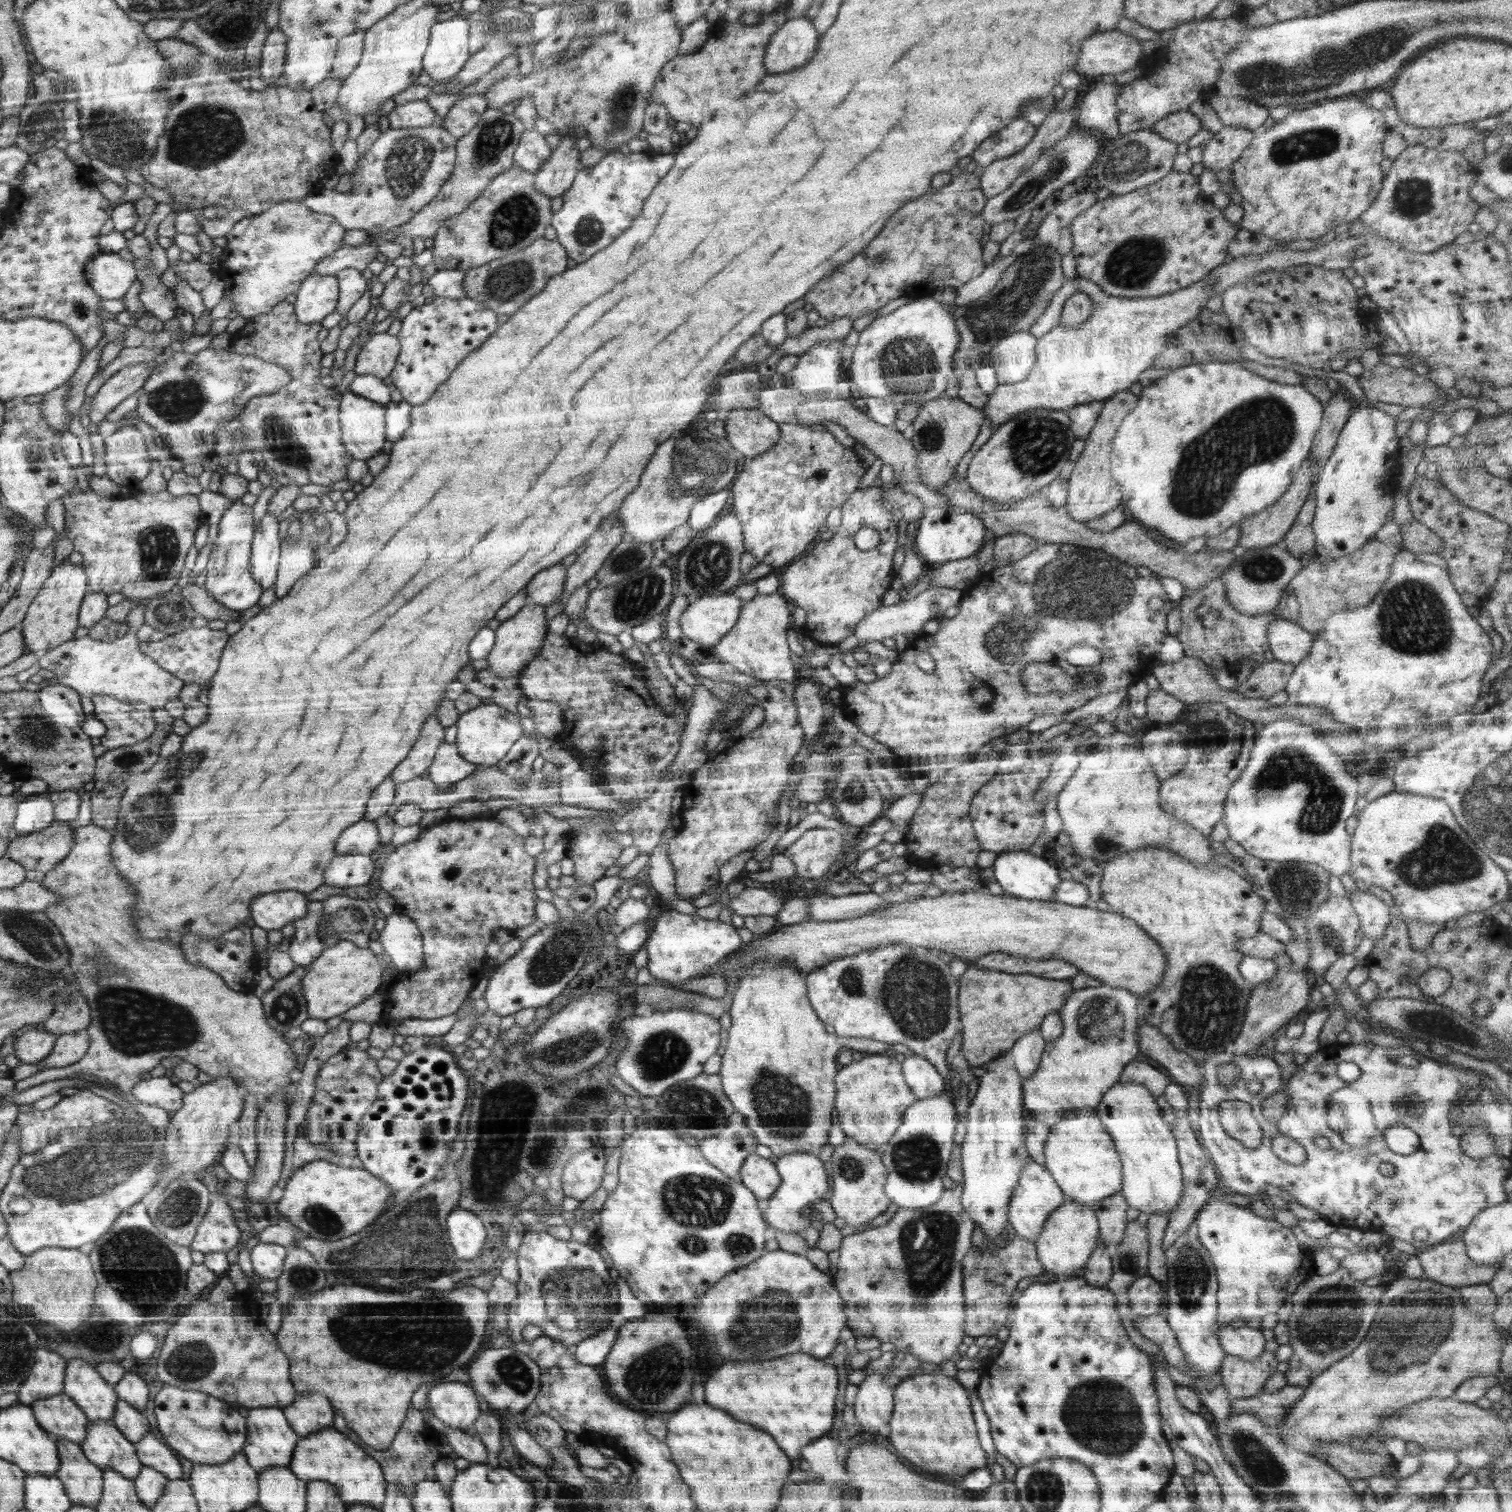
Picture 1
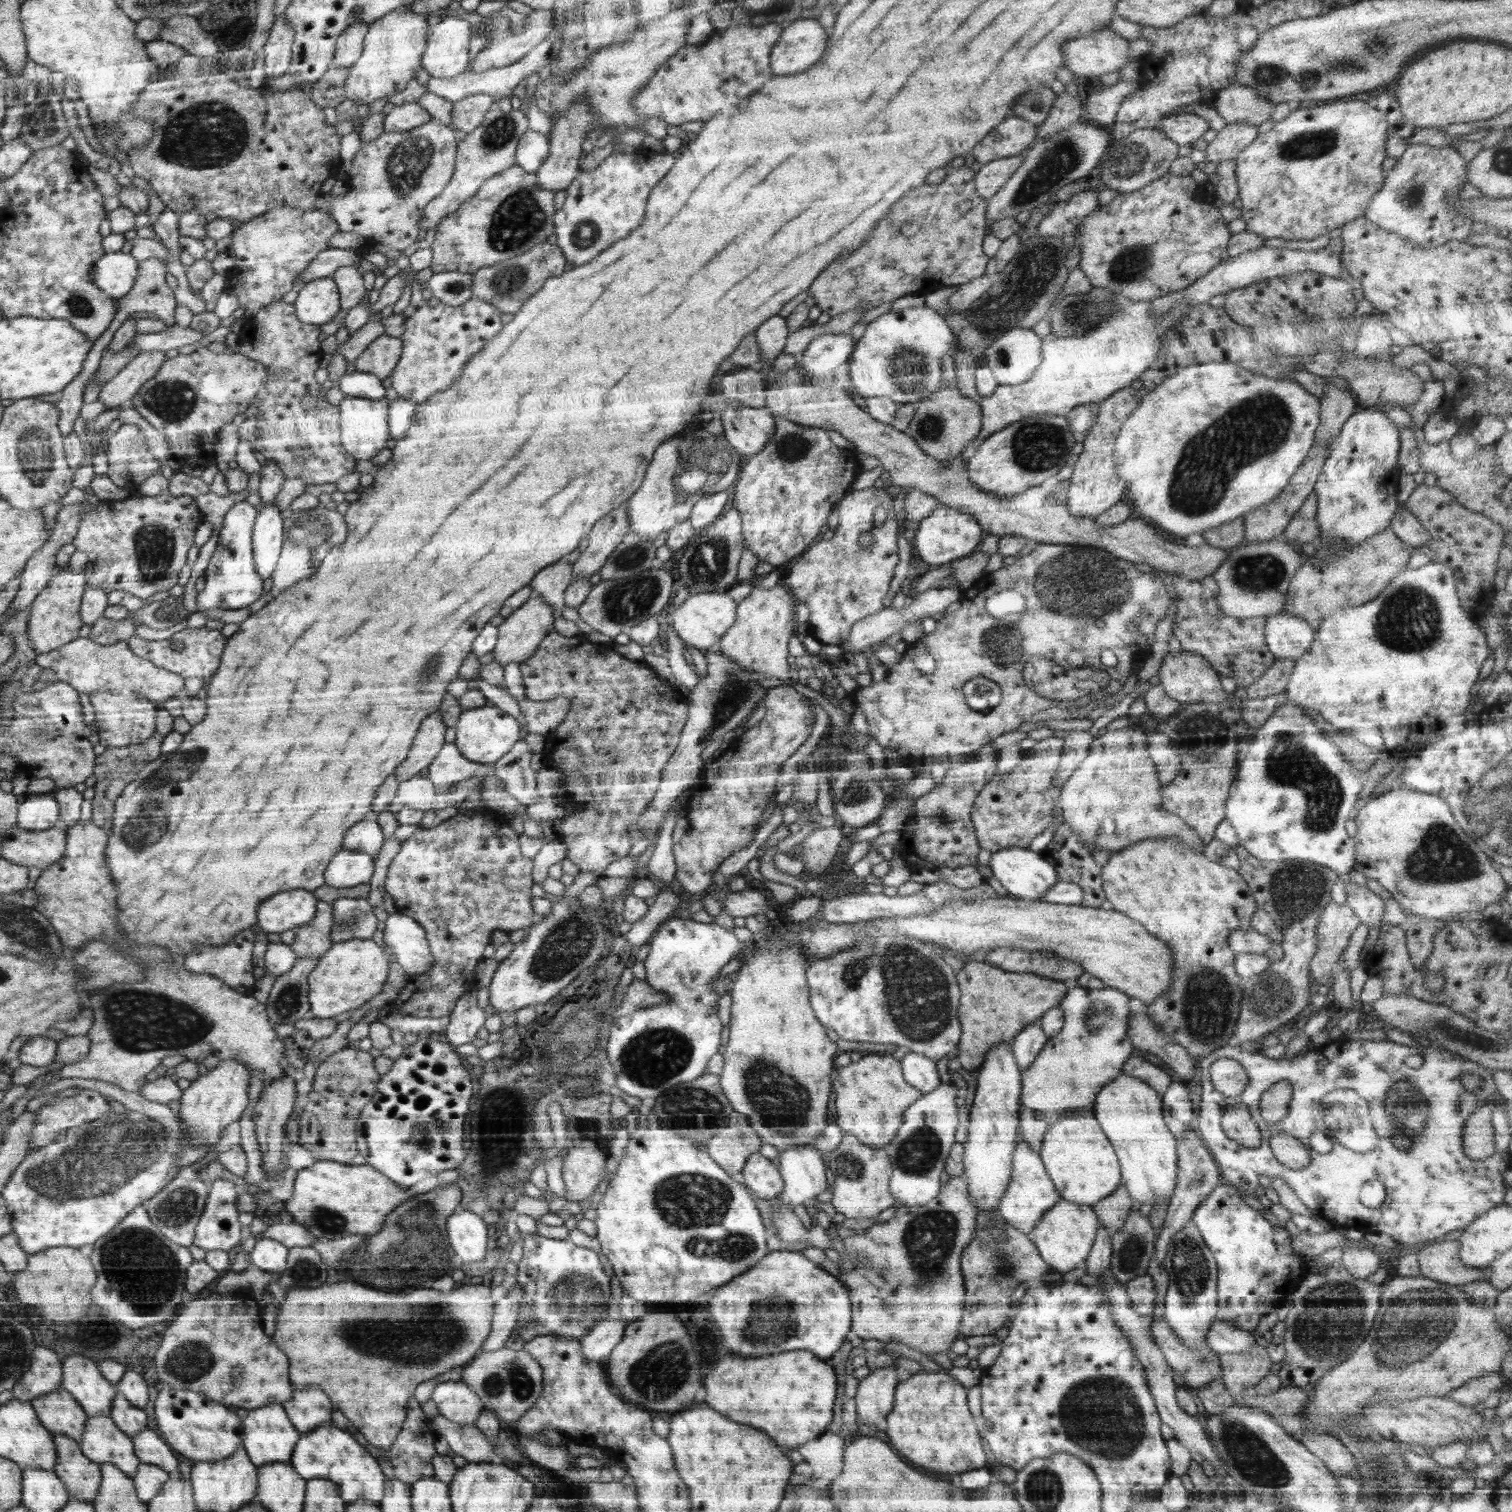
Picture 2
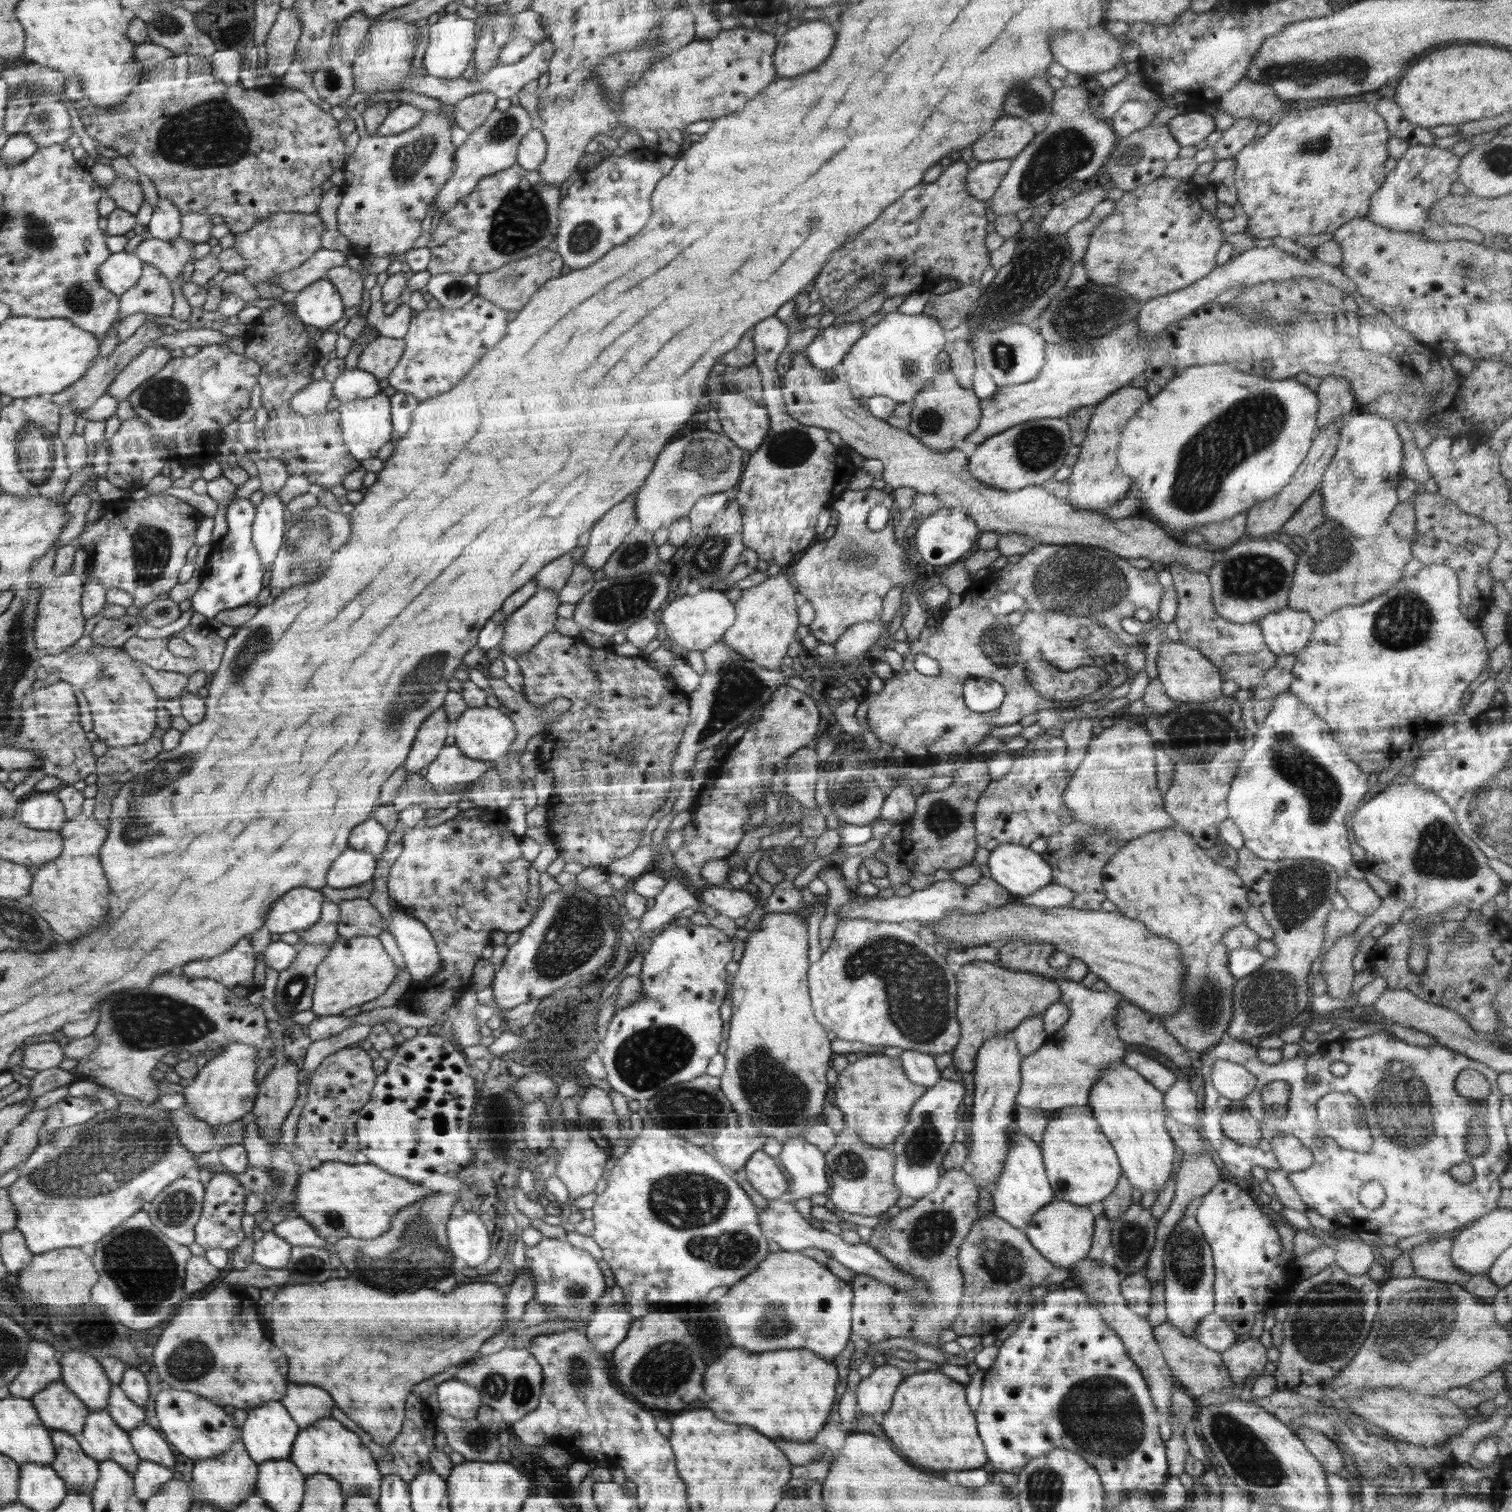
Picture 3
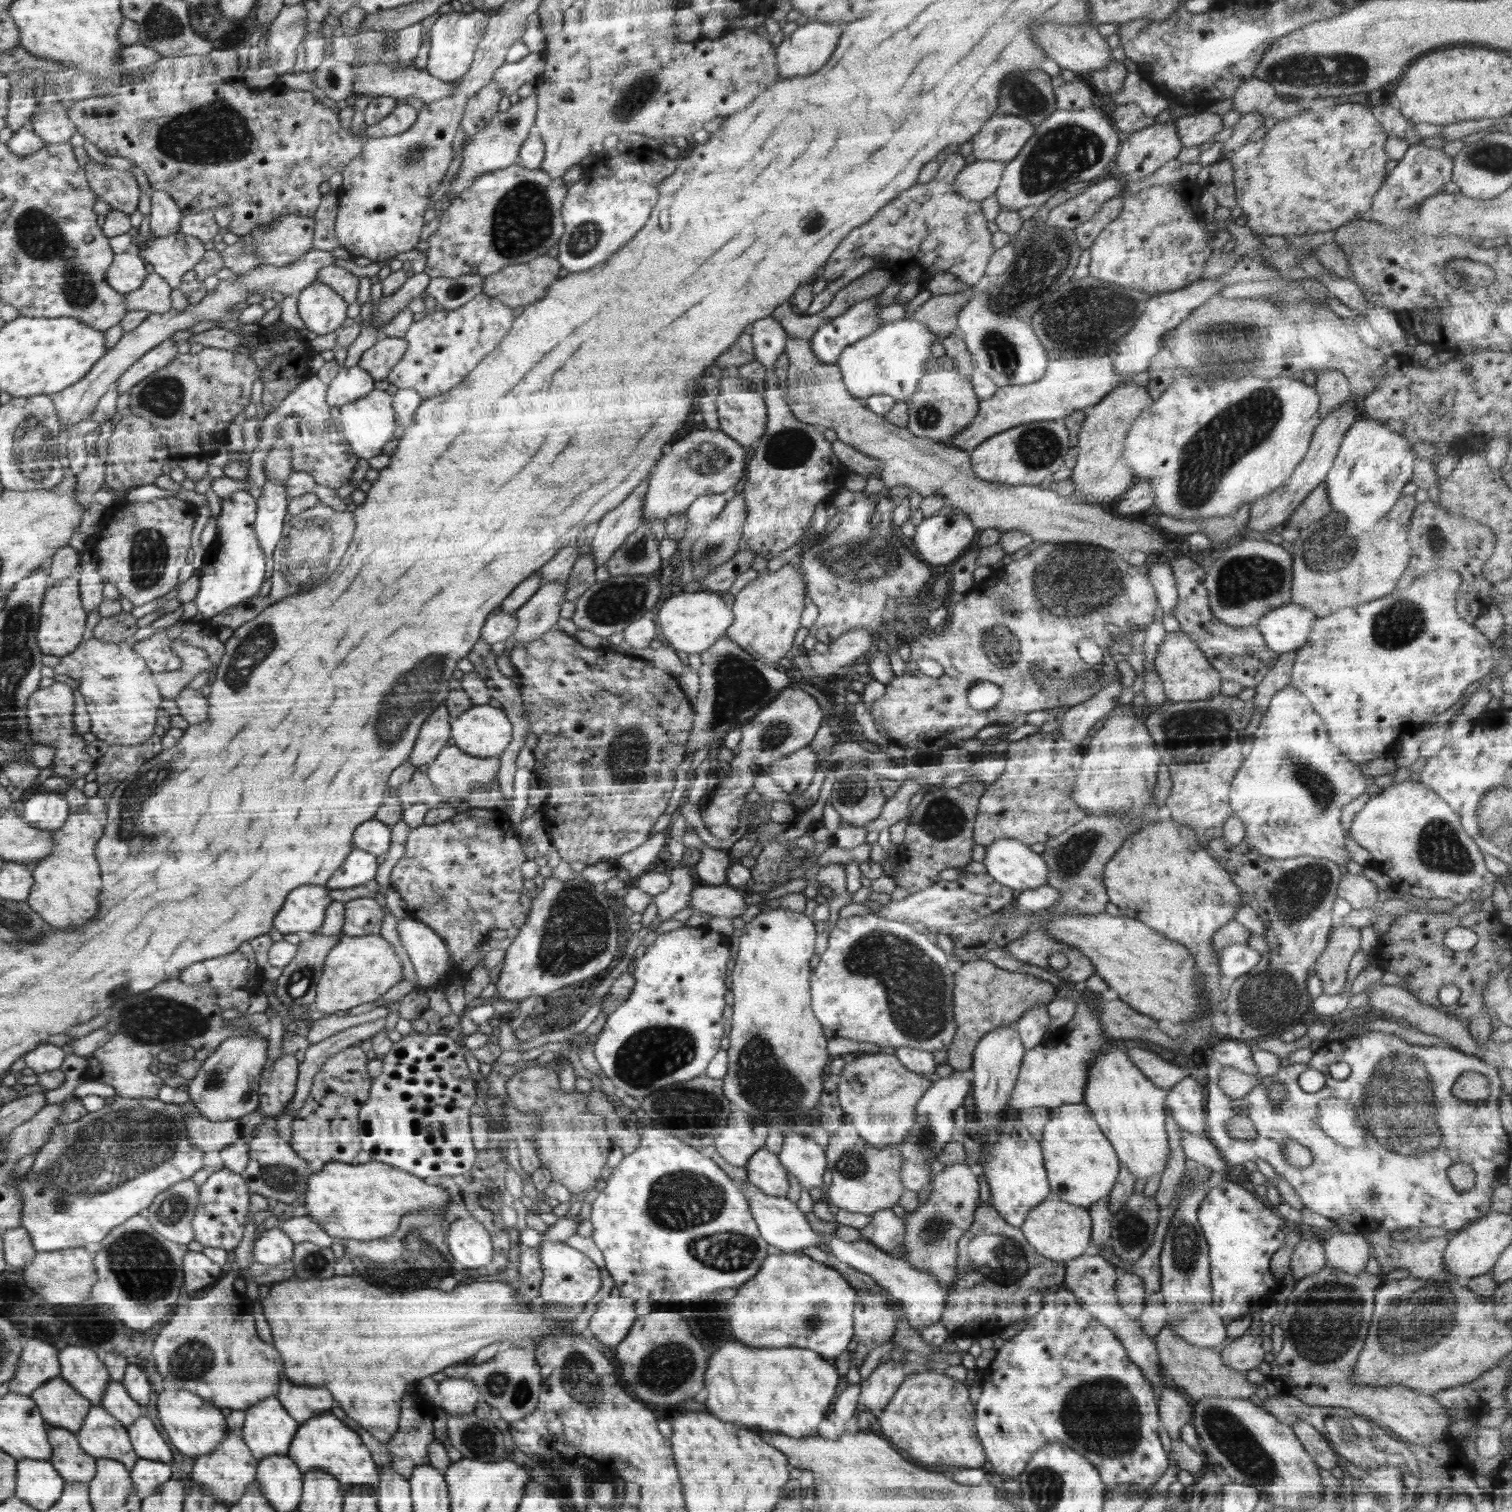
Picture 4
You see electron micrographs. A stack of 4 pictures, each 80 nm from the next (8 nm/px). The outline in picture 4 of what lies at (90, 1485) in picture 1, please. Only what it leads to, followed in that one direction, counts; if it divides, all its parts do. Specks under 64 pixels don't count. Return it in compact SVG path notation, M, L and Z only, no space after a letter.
M51 1426L48 1436L53 1448L49 1461L63 1475L63 1479L89 1484L97 1474L98 1460L83 1451L78 1435L65 1427Z

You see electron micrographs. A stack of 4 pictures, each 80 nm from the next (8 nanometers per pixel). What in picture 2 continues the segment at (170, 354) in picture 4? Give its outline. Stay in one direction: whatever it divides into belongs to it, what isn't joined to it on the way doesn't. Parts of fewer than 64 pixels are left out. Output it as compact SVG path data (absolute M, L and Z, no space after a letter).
M140 351L116 376L104 383L98 400L108 409L126 404L144 383L154 378L166 359L165 351Z

